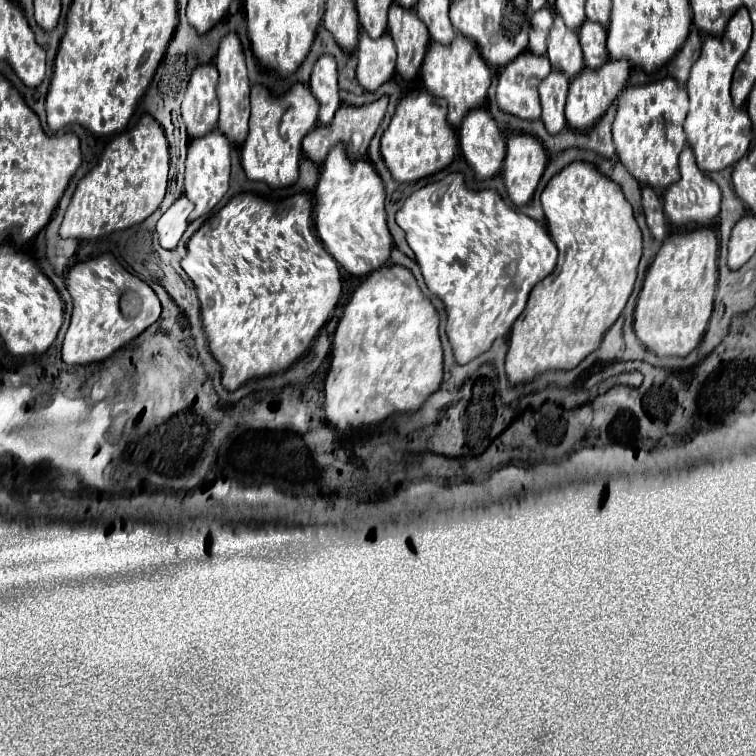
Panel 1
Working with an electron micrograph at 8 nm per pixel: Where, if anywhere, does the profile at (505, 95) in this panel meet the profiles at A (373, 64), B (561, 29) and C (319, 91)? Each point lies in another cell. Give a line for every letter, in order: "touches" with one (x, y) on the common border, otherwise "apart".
A: apart
B: touches (549, 60)
C: apart

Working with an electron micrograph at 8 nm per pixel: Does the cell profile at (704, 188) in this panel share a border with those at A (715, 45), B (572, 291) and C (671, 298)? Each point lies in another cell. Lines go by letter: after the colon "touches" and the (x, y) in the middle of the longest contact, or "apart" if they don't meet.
A: touches (695, 159)
B: apart
C: touches (691, 227)

